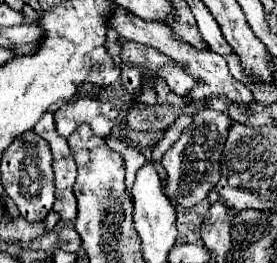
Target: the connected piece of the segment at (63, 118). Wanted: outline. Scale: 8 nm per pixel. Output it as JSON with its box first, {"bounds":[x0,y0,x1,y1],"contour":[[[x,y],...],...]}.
{"bounds":[54,99,118,137],"contour":[[[78,99],[72,105],[64,105],[54,113],[56,131],[60,137],[70,137],[78,125],[86,123],[98,137],[108,137],[118,117],[118,109],[112,103],[96,99]]]}

